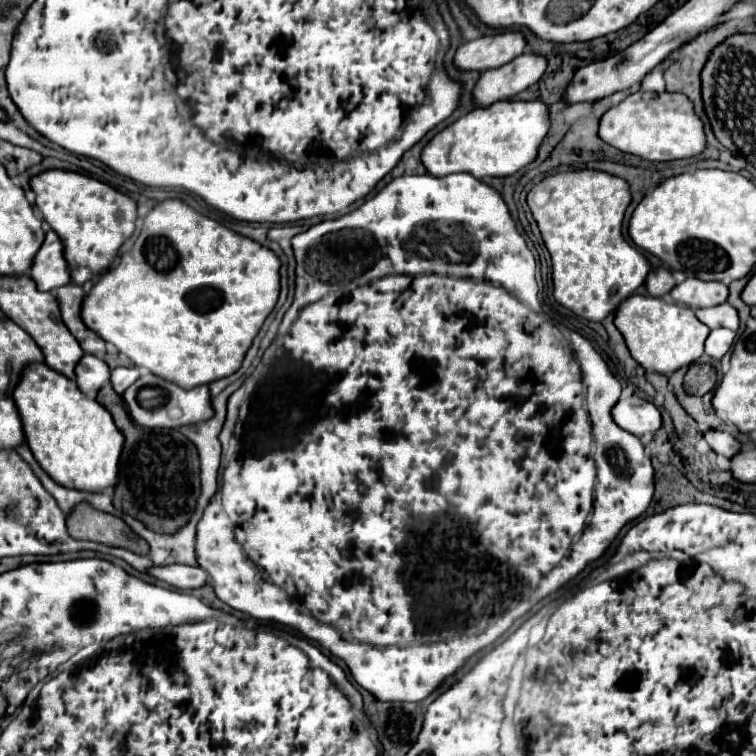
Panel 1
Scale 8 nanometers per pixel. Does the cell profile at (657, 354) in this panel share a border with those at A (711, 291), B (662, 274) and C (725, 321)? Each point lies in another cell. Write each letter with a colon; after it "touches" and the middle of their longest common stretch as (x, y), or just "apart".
A: touches (681, 304)
B: touches (655, 297)
C: touches (700, 321)

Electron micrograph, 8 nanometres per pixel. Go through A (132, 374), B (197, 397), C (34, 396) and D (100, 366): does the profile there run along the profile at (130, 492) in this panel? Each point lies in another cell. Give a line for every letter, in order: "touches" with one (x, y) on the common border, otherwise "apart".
A: touches (115, 390)
B: touches (142, 425)
C: touches (122, 437)
D: touches (101, 388)

